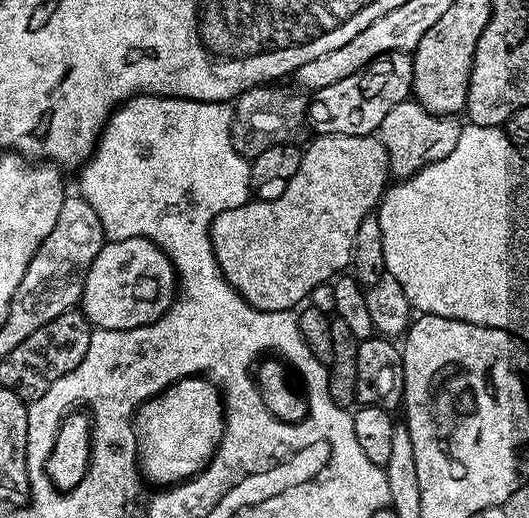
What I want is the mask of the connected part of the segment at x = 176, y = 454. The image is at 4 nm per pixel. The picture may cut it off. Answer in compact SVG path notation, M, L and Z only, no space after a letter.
M201 376L177 378L135 413L140 472L157 486L176 486L204 469L225 436L225 406L217 387Z

